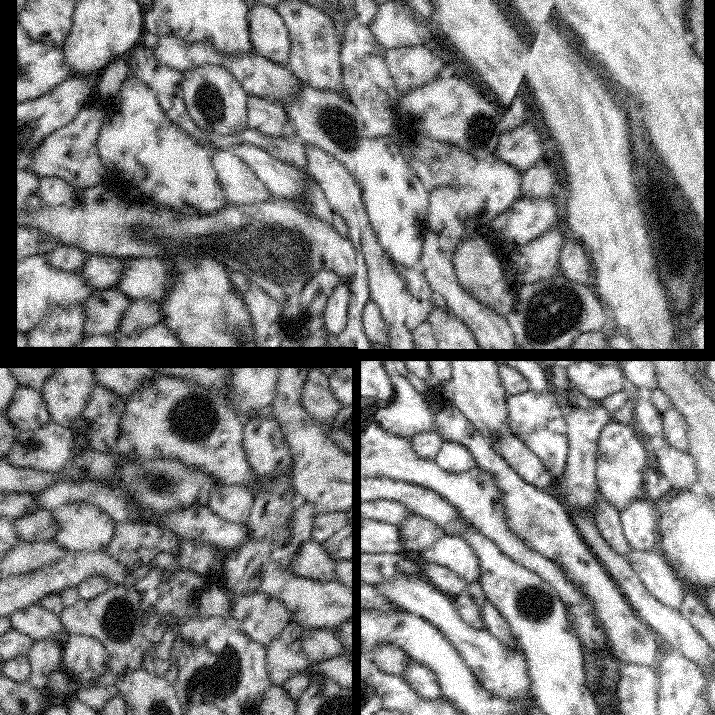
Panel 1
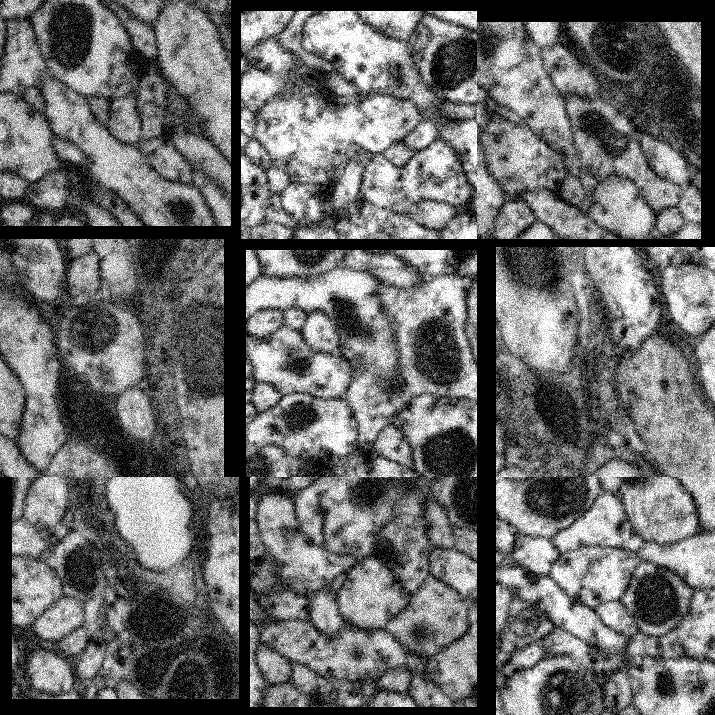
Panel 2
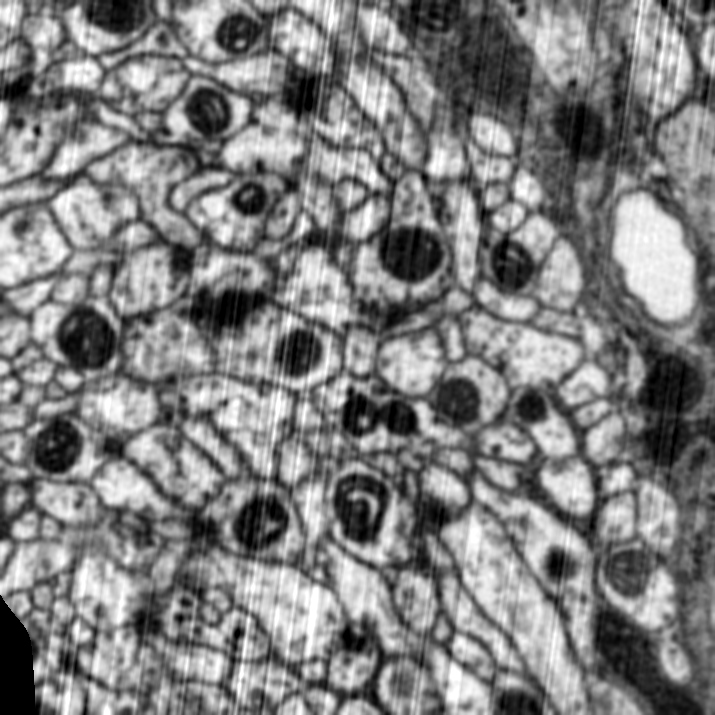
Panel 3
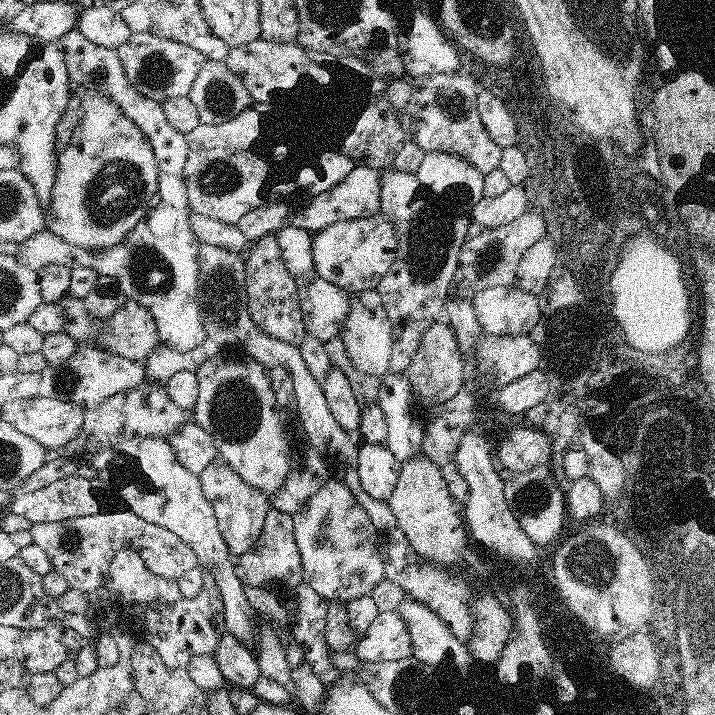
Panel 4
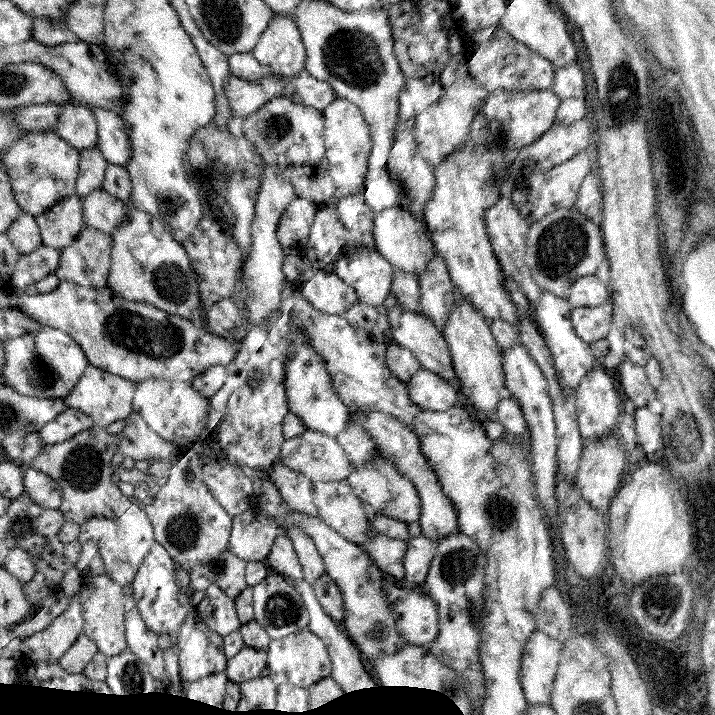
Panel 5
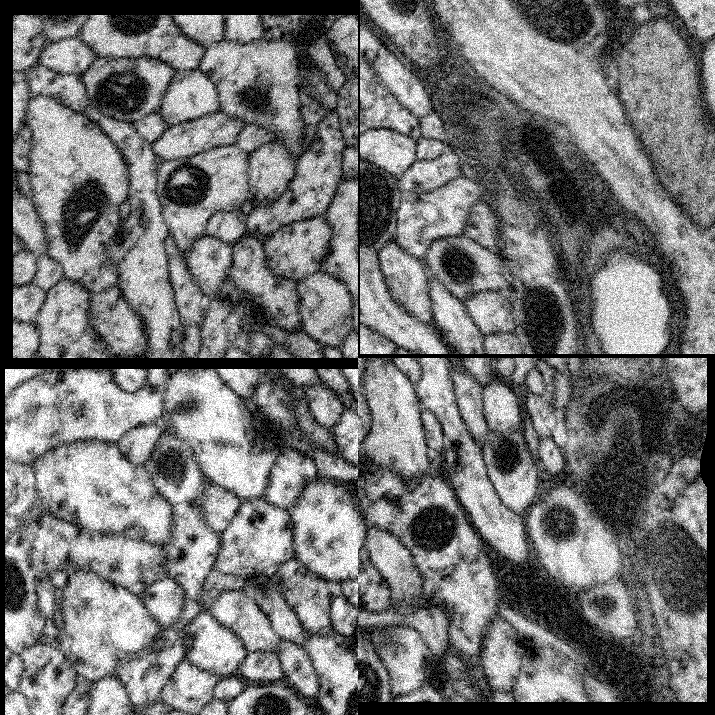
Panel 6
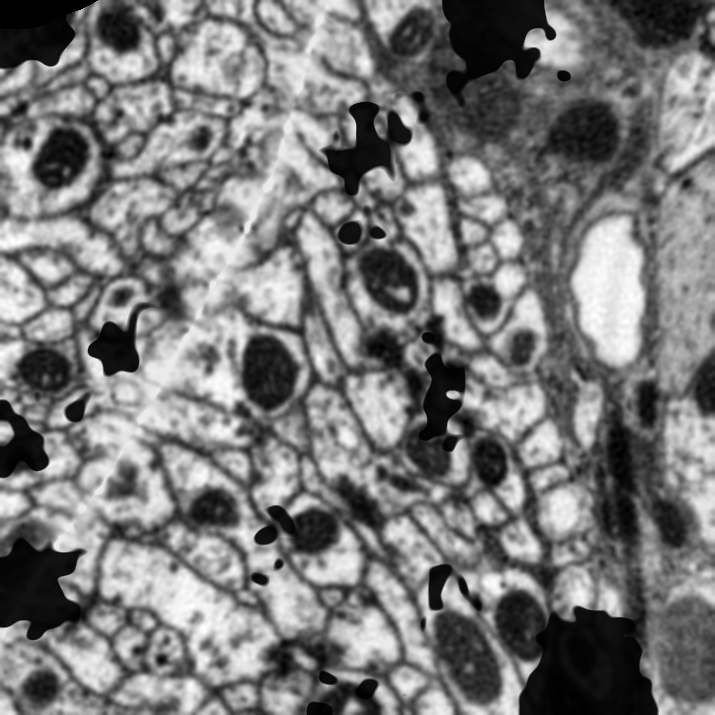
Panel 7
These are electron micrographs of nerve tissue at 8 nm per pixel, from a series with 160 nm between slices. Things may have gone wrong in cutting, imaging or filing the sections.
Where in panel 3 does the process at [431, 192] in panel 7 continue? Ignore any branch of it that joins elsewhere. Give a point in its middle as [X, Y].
[457, 206]

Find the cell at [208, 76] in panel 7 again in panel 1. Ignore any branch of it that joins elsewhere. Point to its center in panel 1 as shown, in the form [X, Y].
[269, 33]

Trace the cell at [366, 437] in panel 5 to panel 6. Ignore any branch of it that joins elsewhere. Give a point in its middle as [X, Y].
[293, 472]

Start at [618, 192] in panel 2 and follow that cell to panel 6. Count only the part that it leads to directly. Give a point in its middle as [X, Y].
[396, 153]

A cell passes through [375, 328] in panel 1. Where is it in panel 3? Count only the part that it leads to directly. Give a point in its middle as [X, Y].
[412, 364]

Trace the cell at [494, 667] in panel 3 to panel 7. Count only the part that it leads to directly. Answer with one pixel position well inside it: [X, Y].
[436, 711]

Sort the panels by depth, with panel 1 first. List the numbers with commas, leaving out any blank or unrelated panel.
1, 5, 6, 4, 2, 3, 7

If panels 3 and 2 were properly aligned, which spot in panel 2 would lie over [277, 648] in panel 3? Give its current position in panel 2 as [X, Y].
[467, 192]

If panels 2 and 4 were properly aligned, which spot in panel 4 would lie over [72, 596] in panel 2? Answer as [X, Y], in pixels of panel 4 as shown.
[542, 367]

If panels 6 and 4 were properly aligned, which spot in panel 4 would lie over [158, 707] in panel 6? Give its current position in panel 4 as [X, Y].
[186, 689]

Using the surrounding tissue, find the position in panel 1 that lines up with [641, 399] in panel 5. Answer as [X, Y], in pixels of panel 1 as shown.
[656, 445]

